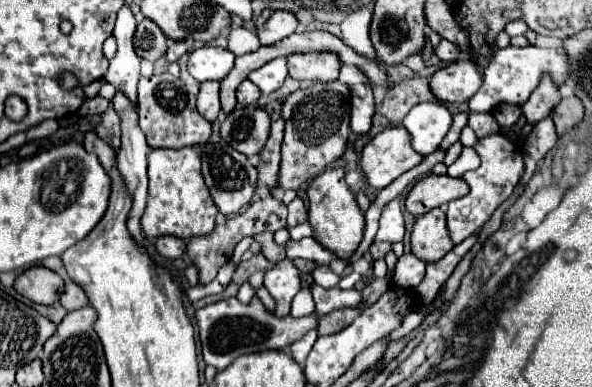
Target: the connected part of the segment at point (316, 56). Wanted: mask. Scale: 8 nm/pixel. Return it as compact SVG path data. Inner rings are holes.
M308 52L288 56L288 74L294 80L310 82L334 82L338 80L340 60L328 52Z

